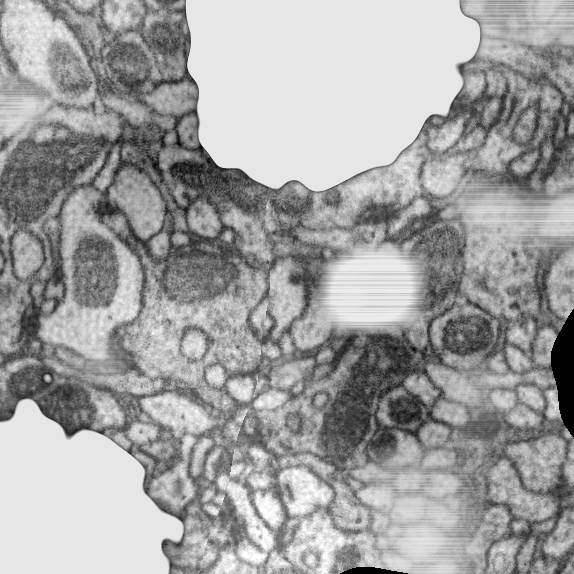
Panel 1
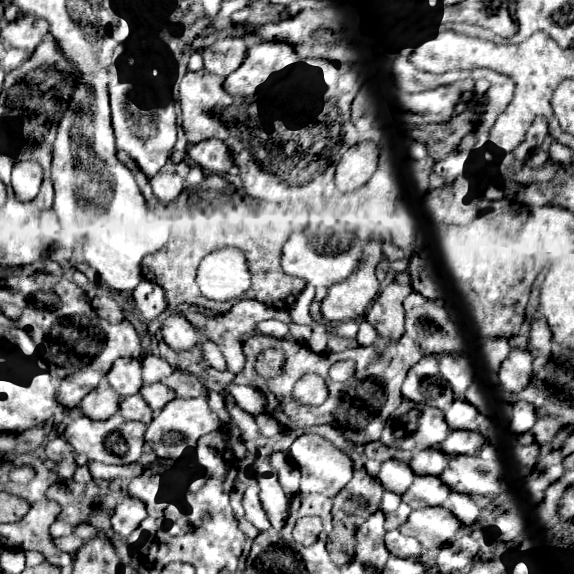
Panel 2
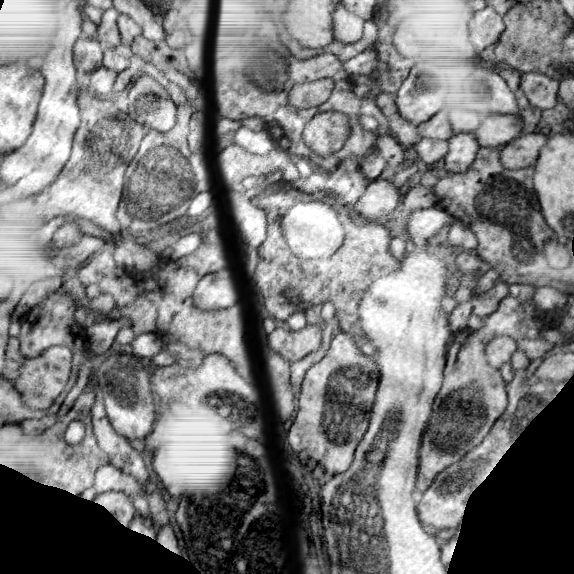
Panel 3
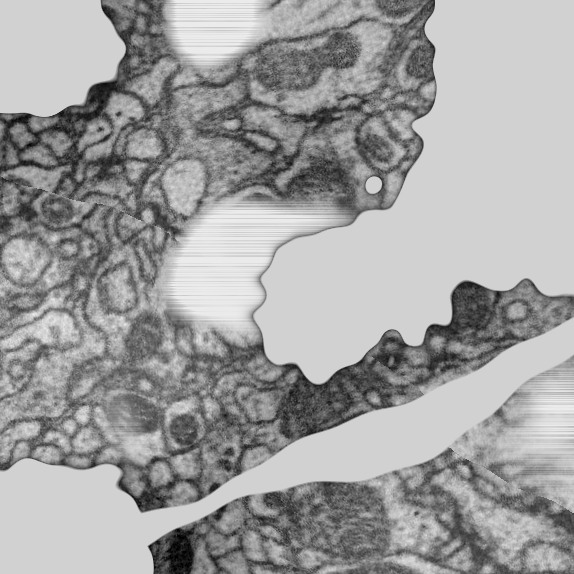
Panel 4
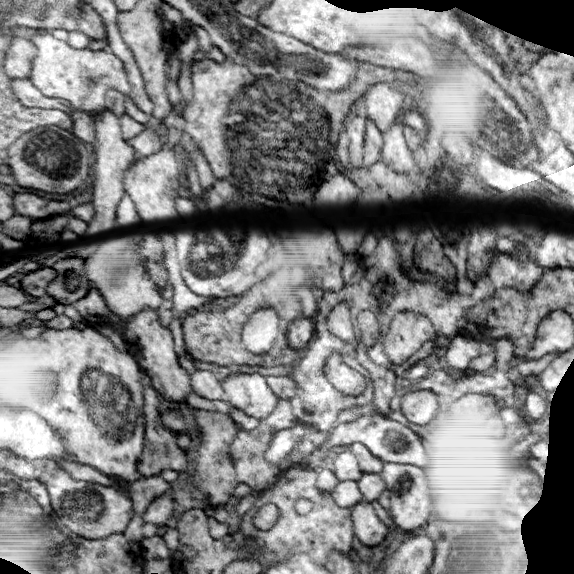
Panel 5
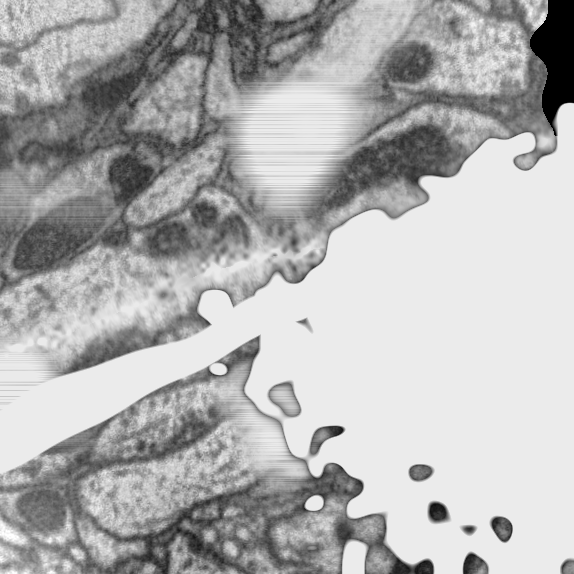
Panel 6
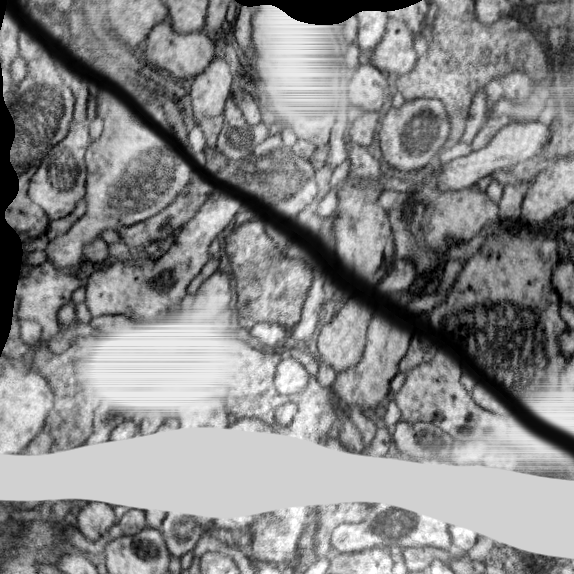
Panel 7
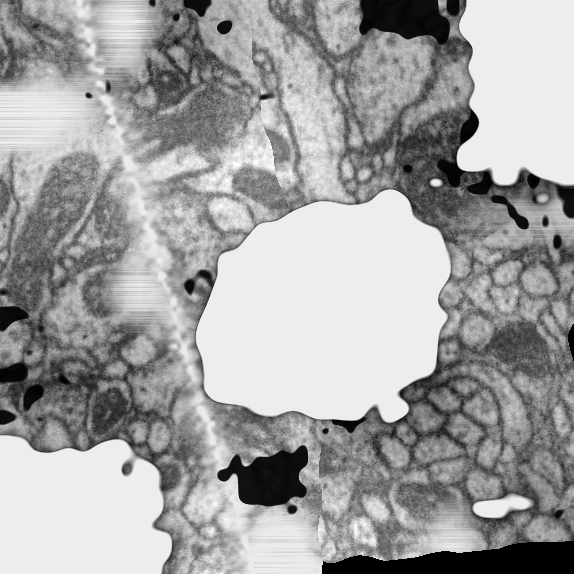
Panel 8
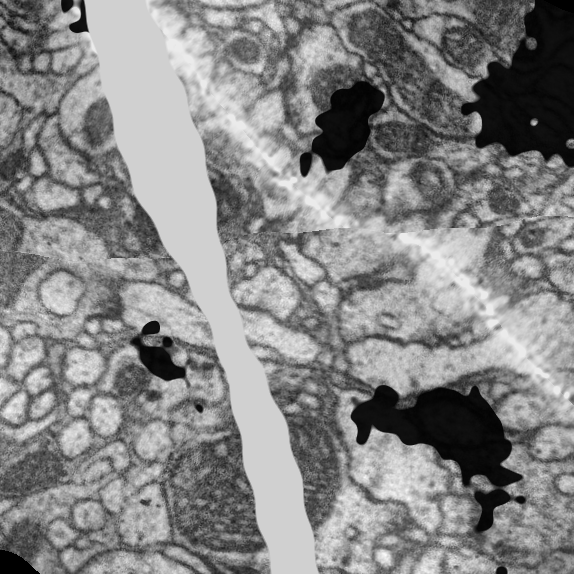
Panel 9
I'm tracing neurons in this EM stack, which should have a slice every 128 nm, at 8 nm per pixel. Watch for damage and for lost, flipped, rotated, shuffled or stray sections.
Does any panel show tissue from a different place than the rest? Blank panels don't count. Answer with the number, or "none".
6

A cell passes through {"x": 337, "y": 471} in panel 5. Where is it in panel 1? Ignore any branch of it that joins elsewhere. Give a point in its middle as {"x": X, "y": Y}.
{"x": 142, "y": 433}

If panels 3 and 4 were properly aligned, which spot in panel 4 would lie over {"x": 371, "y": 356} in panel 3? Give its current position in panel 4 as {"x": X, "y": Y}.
{"x": 263, "y": 75}

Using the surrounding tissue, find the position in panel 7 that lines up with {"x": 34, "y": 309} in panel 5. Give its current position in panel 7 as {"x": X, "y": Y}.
{"x": 207, "y": 111}

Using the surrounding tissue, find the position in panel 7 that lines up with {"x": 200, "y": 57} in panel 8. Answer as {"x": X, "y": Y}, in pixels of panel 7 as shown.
{"x": 270, "y": 116}

